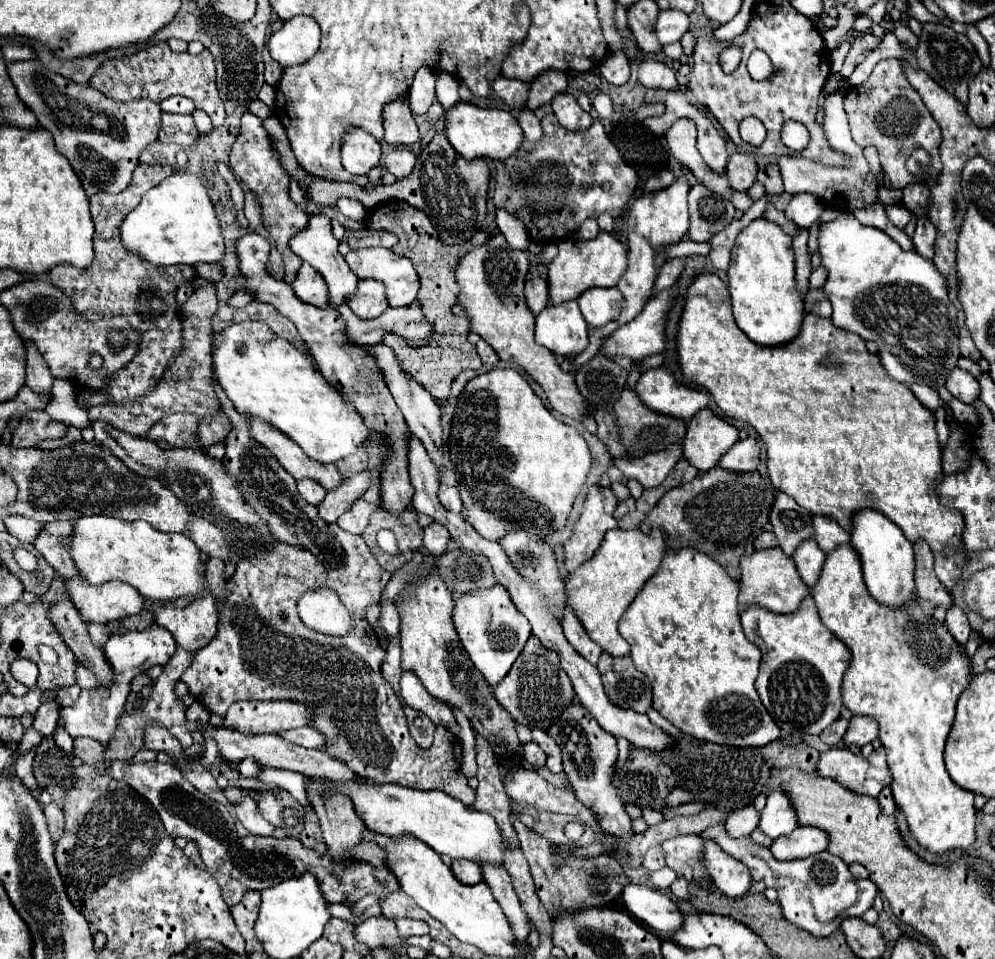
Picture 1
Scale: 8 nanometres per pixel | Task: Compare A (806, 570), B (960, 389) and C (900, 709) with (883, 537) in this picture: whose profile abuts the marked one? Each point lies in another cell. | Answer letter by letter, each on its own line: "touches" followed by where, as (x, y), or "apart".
A: apart
B: apart
C: touches (866, 585)

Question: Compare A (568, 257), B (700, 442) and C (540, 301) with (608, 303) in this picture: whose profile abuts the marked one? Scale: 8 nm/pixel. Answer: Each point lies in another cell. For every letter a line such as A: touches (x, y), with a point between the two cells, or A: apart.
A: touches (594, 287)
B: apart
C: apart

